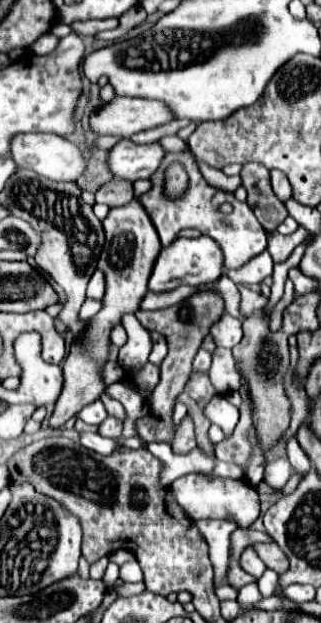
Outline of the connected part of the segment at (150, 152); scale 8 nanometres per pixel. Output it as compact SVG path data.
M124 138L110 150L108 166L114 176L134 182L140 178L150 178L160 168L164 156L166 150L158 142L138 146L132 144L132 140Z

